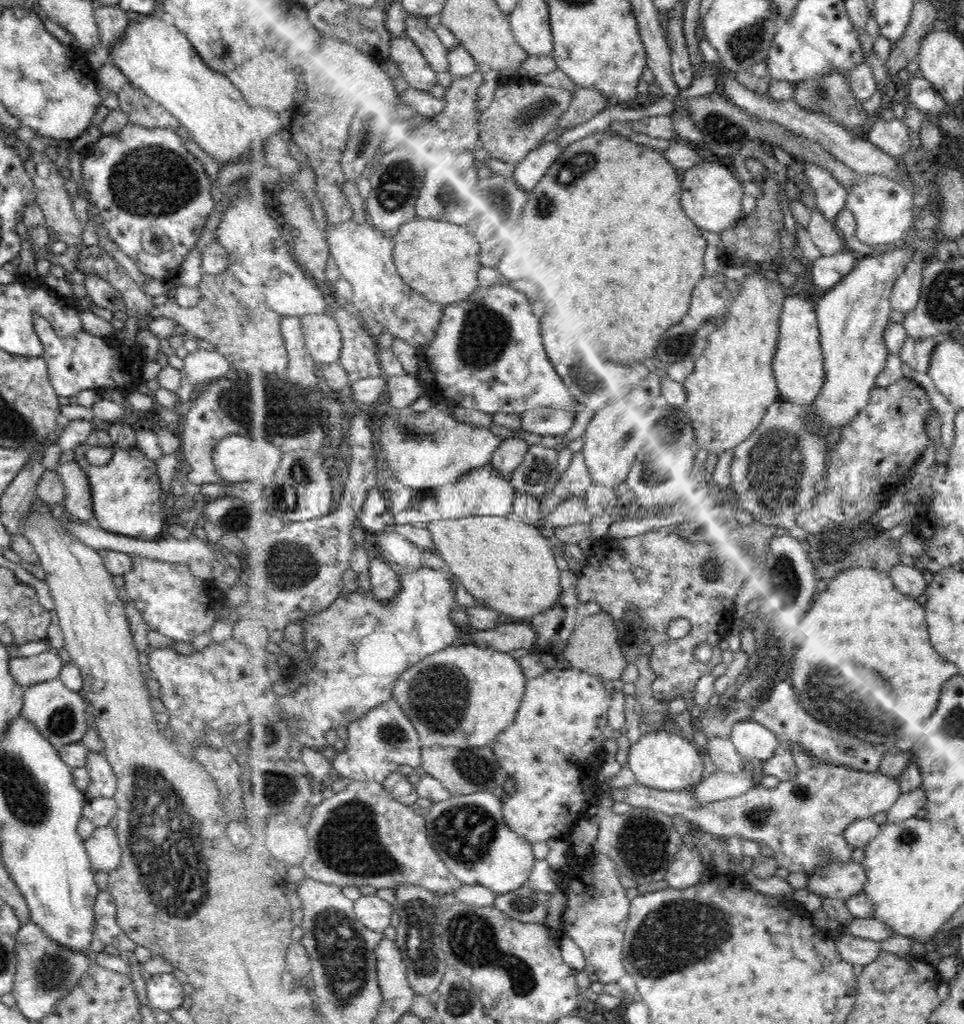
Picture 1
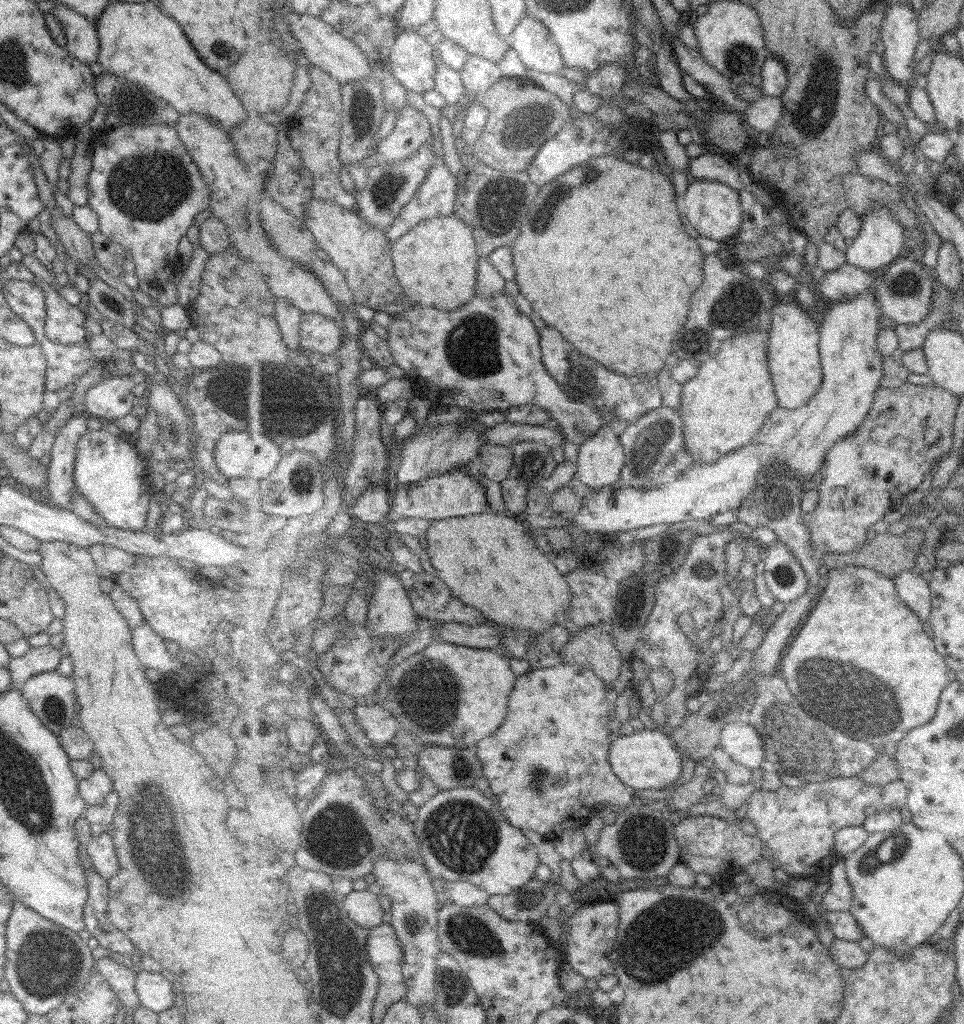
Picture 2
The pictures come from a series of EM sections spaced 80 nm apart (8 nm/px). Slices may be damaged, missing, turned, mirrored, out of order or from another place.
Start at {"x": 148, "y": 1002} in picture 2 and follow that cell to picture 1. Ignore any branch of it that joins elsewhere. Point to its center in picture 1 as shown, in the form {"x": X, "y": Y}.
{"x": 164, "y": 993}

